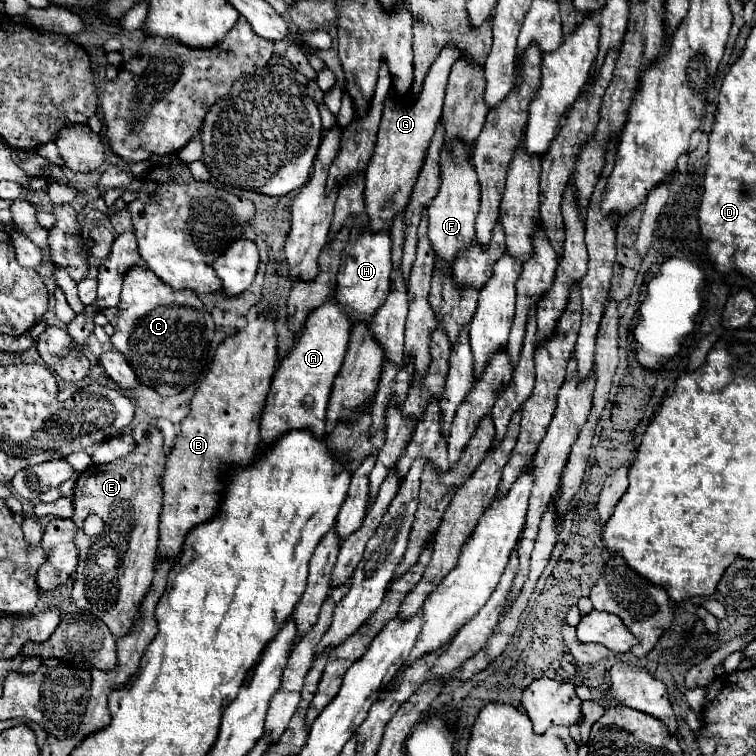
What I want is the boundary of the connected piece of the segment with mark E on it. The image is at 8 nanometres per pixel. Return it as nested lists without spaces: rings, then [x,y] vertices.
[[[153,424],[135,426],[133,438],[137,442],[135,452],[109,464],[89,466],[85,472],[79,474],[73,494],[75,504],[73,522],[77,524],[77,528],[83,526],[85,518],[91,514],[99,516],[105,524],[99,536],[85,536],[83,530],[79,530],[75,536],[75,544],[79,548],[79,566],[77,566],[77,580],[73,584],[73,600],[81,610],[93,612],[93,616],[103,620],[115,640],[117,636],[125,636],[131,630],[131,624],[139,620],[139,604],[143,604],[143,594],[147,594],[147,588],[151,588],[157,562],[159,510],[163,502],[163,490],[159,482],[163,474],[163,464],[167,460],[163,450],[163,434]]]

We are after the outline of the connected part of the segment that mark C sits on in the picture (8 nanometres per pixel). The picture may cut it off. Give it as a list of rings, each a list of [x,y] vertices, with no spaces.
[[[131,268],[131,272],[125,274],[123,290],[121,290],[121,302],[115,308],[103,310],[103,314],[109,318],[109,324],[115,328],[115,334],[111,336],[113,348],[123,353],[129,366],[137,374],[139,382],[143,386],[149,386],[157,390],[159,394],[171,396],[183,392],[187,386],[197,384],[199,378],[207,372],[209,366],[209,344],[215,332],[215,324],[203,302],[197,298],[191,290],[173,290],[169,284],[159,280],[151,270],[145,268]]]

